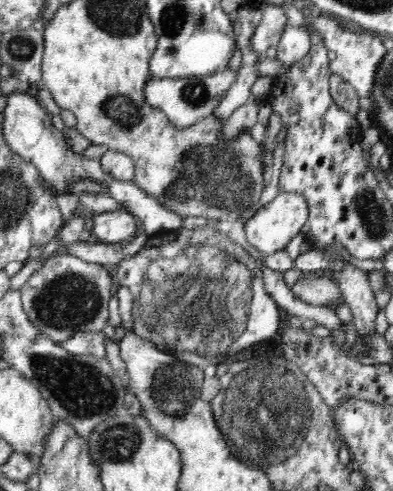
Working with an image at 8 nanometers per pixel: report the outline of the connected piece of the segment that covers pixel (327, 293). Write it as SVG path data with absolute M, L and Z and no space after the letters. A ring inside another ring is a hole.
M303 274L291 287L292 292L309 305L332 308L344 325L354 324L353 314L347 307L337 284L329 277L313 277Z

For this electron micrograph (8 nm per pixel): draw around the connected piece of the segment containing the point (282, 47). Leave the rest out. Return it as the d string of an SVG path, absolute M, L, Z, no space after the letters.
M288 25L280 36L280 42L276 46L277 60L283 64L292 65L302 60L310 52L314 41L310 33L304 27Z

